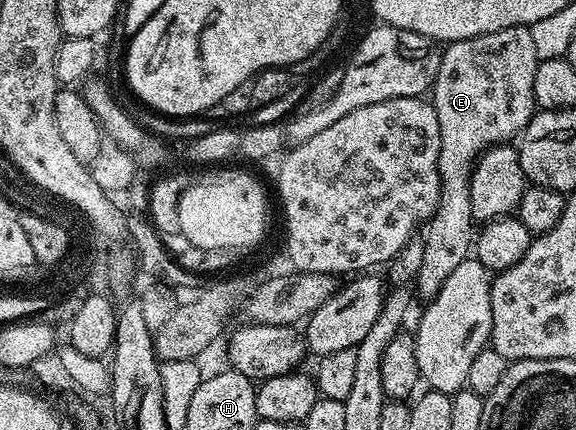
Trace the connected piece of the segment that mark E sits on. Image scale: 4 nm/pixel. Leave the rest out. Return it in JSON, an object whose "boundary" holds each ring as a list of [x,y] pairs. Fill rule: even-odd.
{"boundary":[[[513,26],[500,32],[488,32],[475,38],[465,38],[459,42],[449,43],[442,51],[440,72],[432,87],[432,95],[434,94],[432,105],[436,112],[436,120],[440,120],[438,171],[442,192],[438,208],[426,222],[420,238],[424,248],[424,264],[420,264],[416,290],[421,297],[423,294],[423,299],[436,297],[444,280],[448,280],[453,270],[459,264],[464,264],[466,258],[471,257],[476,237],[476,219],[472,216],[470,199],[470,177],[474,171],[474,163],[487,147],[509,143],[515,136],[521,135],[523,128],[534,117],[536,107],[532,80],[536,80],[538,63],[536,44],[532,40],[532,32],[528,26]]]}

